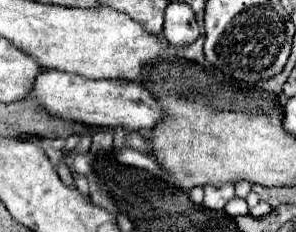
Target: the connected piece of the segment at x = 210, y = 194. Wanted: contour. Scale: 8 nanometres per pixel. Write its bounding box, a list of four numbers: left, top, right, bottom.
[203,183,235,211]

